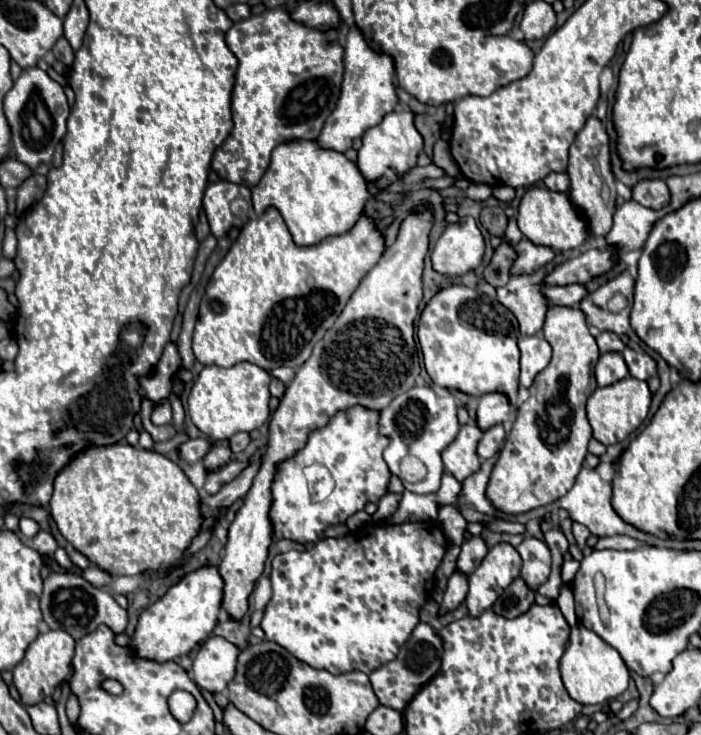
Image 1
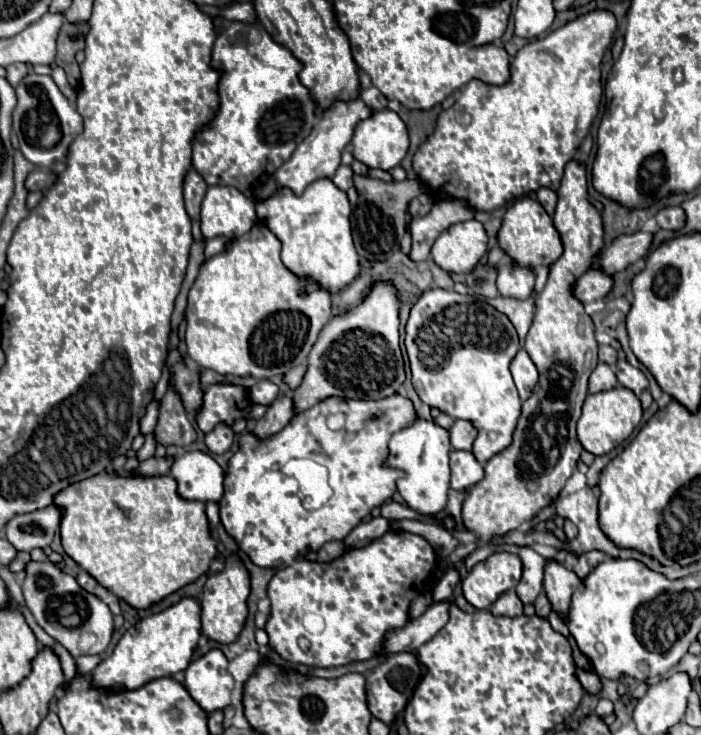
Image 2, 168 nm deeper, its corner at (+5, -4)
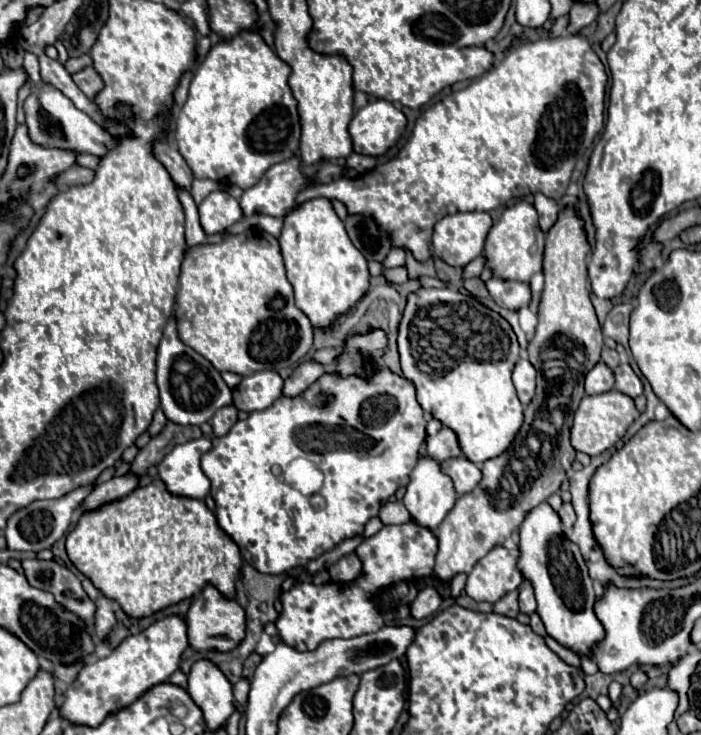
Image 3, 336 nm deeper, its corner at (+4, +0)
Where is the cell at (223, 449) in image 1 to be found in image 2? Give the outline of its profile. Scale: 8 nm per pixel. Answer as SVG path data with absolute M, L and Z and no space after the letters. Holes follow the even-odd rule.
M219 424L213 432L209 432L205 436L205 444L207 444L209 452L213 452L213 454L225 454L231 448L233 438L235 438L233 430L229 426L225 426L225 424Z

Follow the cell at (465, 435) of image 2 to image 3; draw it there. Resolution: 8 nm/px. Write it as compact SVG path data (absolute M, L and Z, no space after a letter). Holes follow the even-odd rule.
M442 428L436 436L428 436L426 438L426 456L432 456L432 460L436 460L436 462L444 462L448 458L462 456L456 434L450 428Z

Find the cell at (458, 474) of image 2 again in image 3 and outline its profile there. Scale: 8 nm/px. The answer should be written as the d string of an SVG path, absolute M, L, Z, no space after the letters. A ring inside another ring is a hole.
M452 458L452 460L444 460L440 464L440 470L452 478L454 482L454 488L458 494L468 494L472 492L480 478L482 478L482 472L476 464L472 464L470 460L466 458Z

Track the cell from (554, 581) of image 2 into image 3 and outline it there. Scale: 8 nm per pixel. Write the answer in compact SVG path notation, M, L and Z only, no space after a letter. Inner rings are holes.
M548 502L538 504L528 512L520 524L520 560L518 568L522 576L532 584L538 602L536 614L544 622L548 636L552 636L564 648L574 650L578 656L594 658L594 646L604 638L604 626L594 614L596 594L588 568L582 560L578 546L570 542L562 532L560 516Z

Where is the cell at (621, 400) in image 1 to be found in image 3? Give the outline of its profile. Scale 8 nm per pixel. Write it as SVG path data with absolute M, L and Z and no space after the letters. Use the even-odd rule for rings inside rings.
M610 390L596 396L584 396L576 414L574 424L570 428L570 444L576 452L584 452L588 456L598 456L604 450L612 448L628 430L628 426L640 416L630 396L624 396L618 390Z

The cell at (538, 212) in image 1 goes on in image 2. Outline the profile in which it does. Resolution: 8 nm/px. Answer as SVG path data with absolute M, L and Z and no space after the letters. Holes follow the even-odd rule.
M529 196L519 198L511 208L507 208L503 216L503 226L499 230L499 246L515 262L519 262L521 266L529 266L529 268L551 266L563 254L563 242L553 224L553 218L545 212L545 208L537 200Z

